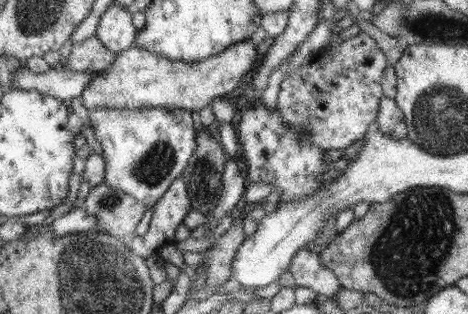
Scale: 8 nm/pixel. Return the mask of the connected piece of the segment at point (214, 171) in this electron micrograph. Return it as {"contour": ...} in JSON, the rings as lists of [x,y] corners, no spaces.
{"contour":[[[206,127],[197,131],[197,149],[182,171],[189,190],[191,208],[201,215],[215,210],[222,197],[224,165],[227,154],[222,144],[213,139]]]}

